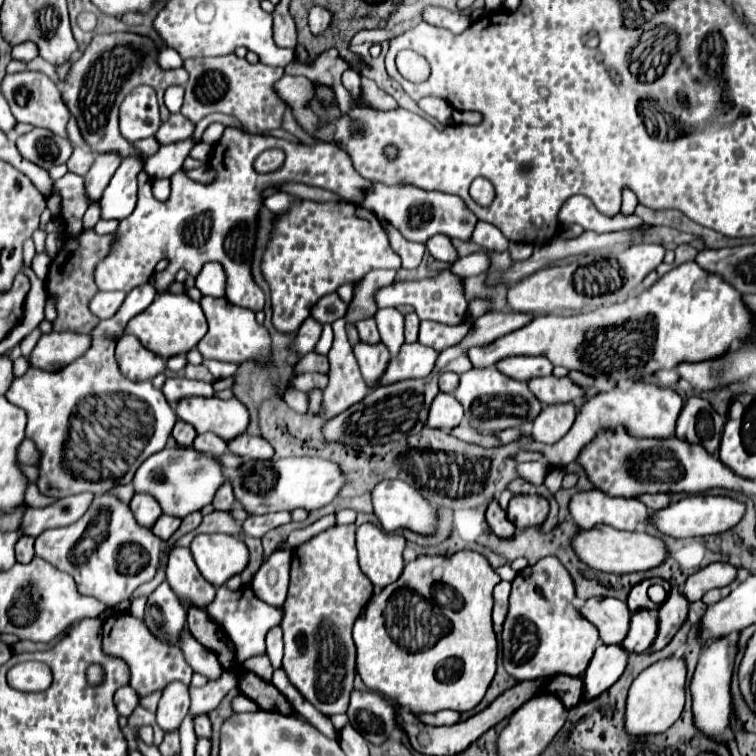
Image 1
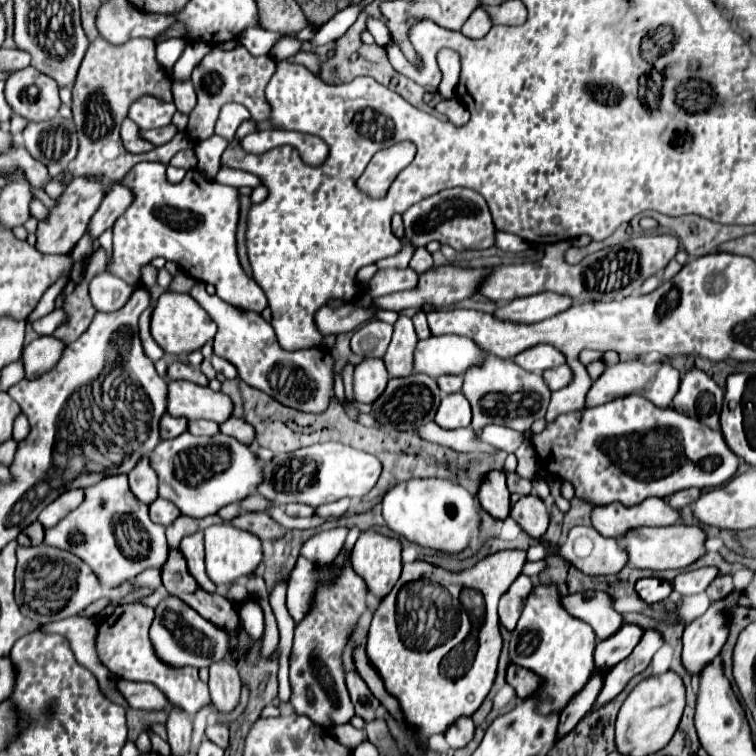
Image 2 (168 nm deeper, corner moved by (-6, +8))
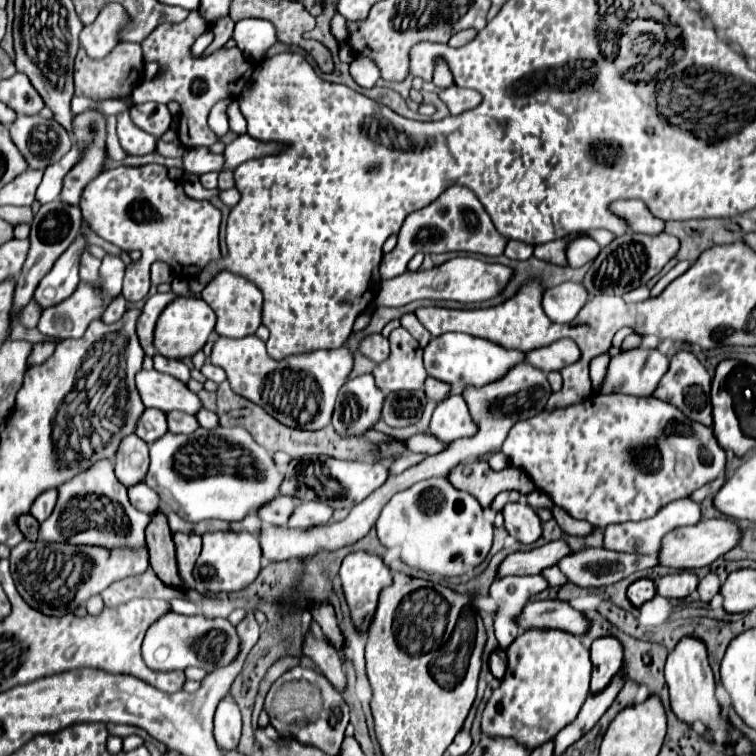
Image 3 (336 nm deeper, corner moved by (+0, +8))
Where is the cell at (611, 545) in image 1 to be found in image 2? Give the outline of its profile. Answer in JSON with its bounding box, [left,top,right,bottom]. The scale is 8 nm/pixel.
[621,525,707,569]

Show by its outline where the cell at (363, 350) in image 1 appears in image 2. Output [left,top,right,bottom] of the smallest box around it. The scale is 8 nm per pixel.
[353,359,389,403]

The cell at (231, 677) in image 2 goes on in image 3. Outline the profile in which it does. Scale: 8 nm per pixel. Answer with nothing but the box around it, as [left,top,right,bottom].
[215,695,241,749]

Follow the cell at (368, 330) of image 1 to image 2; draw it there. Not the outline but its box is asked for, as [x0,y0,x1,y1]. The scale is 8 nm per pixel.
[351,319,393,357]

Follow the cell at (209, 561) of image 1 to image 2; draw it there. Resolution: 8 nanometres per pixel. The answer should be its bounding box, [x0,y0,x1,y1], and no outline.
[205,523,263,585]

